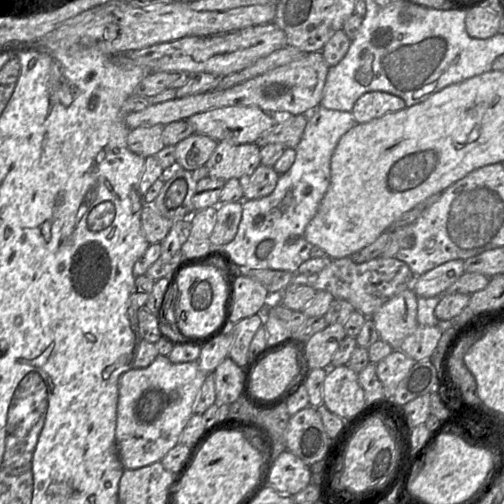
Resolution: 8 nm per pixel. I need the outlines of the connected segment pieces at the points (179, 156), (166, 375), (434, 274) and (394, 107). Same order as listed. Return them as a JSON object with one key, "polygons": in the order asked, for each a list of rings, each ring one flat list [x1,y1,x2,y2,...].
{"polygons":[[[193,133,175,145,176,162,185,170,193,171,206,164,217,144,206,135]],[[158,355,145,368,132,368,118,382,116,448,124,469,137,469,159,462,179,443,179,437,192,416,197,395,205,381,198,362,173,363]],[[451,260,416,277,412,290,417,297,441,296,464,274,464,260]],[[372,91,359,97,351,112,356,123,361,124,404,108,405,102,400,97,387,92]]]}

